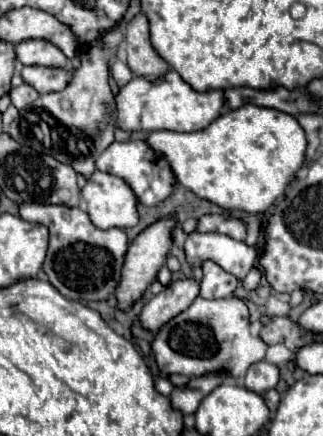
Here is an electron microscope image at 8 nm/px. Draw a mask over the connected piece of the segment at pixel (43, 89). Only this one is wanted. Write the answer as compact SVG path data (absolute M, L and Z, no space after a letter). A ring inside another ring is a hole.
M23 66L21 70L23 82L33 86L39 94L59 92L69 84L67 68L45 68L45 66Z

